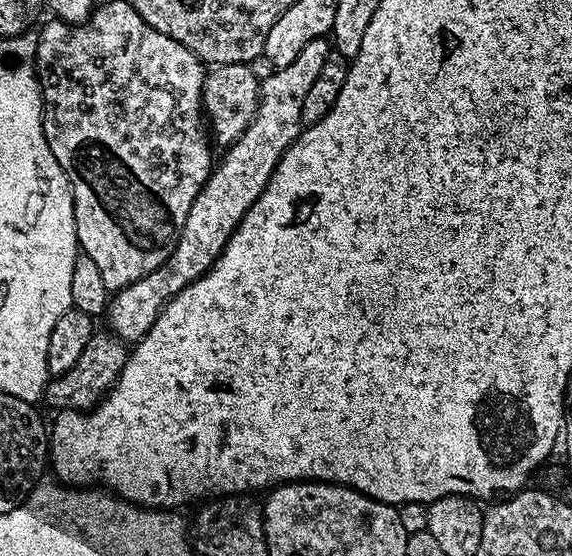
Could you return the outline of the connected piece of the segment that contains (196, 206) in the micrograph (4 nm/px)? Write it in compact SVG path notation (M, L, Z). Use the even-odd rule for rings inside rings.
M317 37L312 39L312 43L305 45L304 51L300 51L300 55L296 55L296 59L292 59L292 63L288 63L288 67L274 69L270 71L267 77L261 78L258 106L252 123L223 152L226 154L223 155L222 162L219 165L217 162L211 168L210 177L202 185L202 190L198 192L196 199L192 199L188 219L184 219L184 231L180 235L178 245L172 251L172 255L168 255L168 259L164 263L160 263L160 267L156 267L156 271L144 275L144 279L136 279L136 283L117 290L109 298L104 321L110 324L108 326L109 332L119 341L123 343L138 342L150 330L152 323L156 323L162 308L177 293L184 291L184 287L196 283L196 279L203 277L214 266L216 259L224 251L228 239L242 222L244 214L250 210L252 203L256 203L256 199L260 199L260 195L268 187L268 183L280 163L282 153L288 151L288 147L293 141L298 140L298 135L304 128L302 123L304 95L308 95L308 87L312 87L312 83L316 83L316 75L320 75L320 67L324 67L324 63L331 56L331 53L331 42L326 37Z

